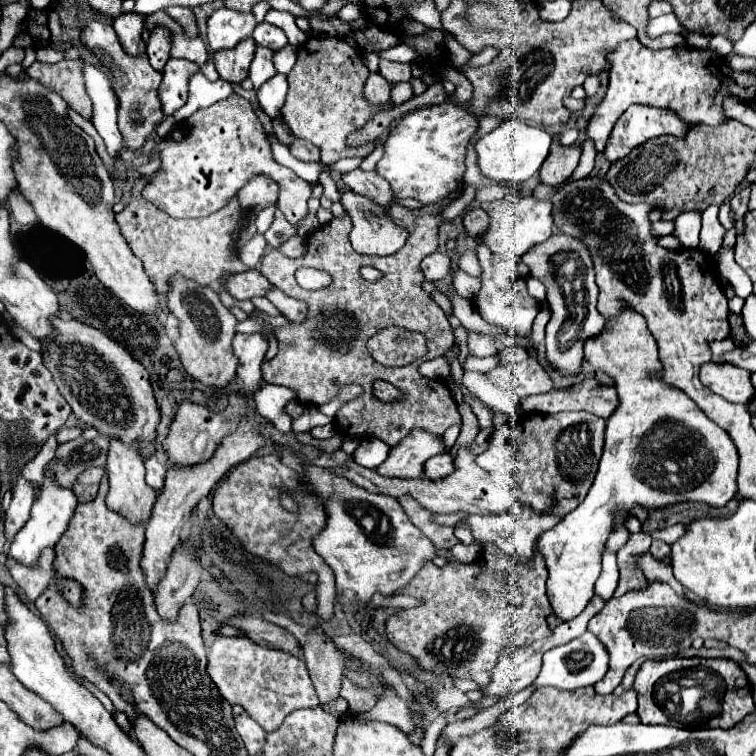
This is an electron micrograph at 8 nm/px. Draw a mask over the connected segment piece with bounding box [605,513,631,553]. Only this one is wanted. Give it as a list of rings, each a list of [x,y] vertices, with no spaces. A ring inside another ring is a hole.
[[[617,513],[617,525],[615,525],[615,531],[611,533],[611,537],[609,537],[607,545],[605,545],[605,549],[611,551],[611,553],[617,553],[617,551],[629,541],[629,537],[631,537],[631,533],[625,529],[625,525],[623,525],[621,521],[623,521],[623,515]]]

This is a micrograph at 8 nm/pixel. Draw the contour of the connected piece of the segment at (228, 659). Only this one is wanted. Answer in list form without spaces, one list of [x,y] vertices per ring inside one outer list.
[[[217,637],[209,647],[207,673],[221,697],[231,705],[241,705],[265,733],[277,731],[291,711],[319,705],[303,659],[279,649],[265,649],[247,637]]]

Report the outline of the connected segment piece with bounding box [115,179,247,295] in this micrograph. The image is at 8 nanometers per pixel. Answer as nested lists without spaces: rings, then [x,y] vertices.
[[[137,179],[133,187],[131,203],[115,215],[121,235],[127,245],[135,251],[135,255],[143,261],[143,269],[155,285],[155,293],[161,295],[167,291],[167,277],[173,273],[181,273],[189,279],[195,279],[201,285],[215,285],[219,275],[225,271],[245,271],[247,267],[237,259],[233,231],[237,231],[247,213],[241,213],[239,219],[239,203],[231,199],[223,209],[215,211],[205,219],[173,219],[165,215],[153,203],[147,203],[141,197],[141,179]]]

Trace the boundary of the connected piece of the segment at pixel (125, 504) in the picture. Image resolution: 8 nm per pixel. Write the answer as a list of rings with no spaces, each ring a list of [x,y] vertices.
[[[109,437],[109,453],[107,453],[107,475],[109,475],[109,495],[107,505],[109,509],[125,515],[131,523],[147,523],[151,517],[151,507],[155,503],[155,491],[145,483],[145,465],[141,457],[141,449],[137,445],[123,445],[115,437]]]

